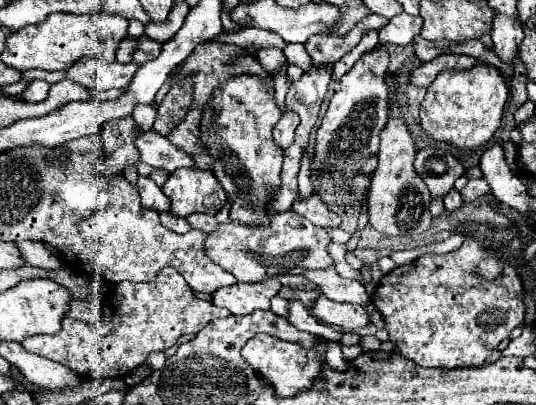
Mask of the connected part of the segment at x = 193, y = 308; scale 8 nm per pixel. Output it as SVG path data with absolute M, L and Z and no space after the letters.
M174 267L162 269L154 283L130 283L130 281L118 283L114 287L114 303L116 303L116 309L114 309L112 317L102 319L102 331L94 331L94 327L90 327L84 321L64 317L62 319L62 329L60 329L58 335L34 335L34 337L24 339L22 347L30 353L42 355L42 357L46 357L50 361L56 361L56 363L62 363L64 367L70 367L72 371L78 371L78 375L87 379L122 379L134 367L142 365L152 351L166 351L168 347L176 345L180 335L196 335L212 319L230 315L230 311L218 309L214 303L198 299Z

